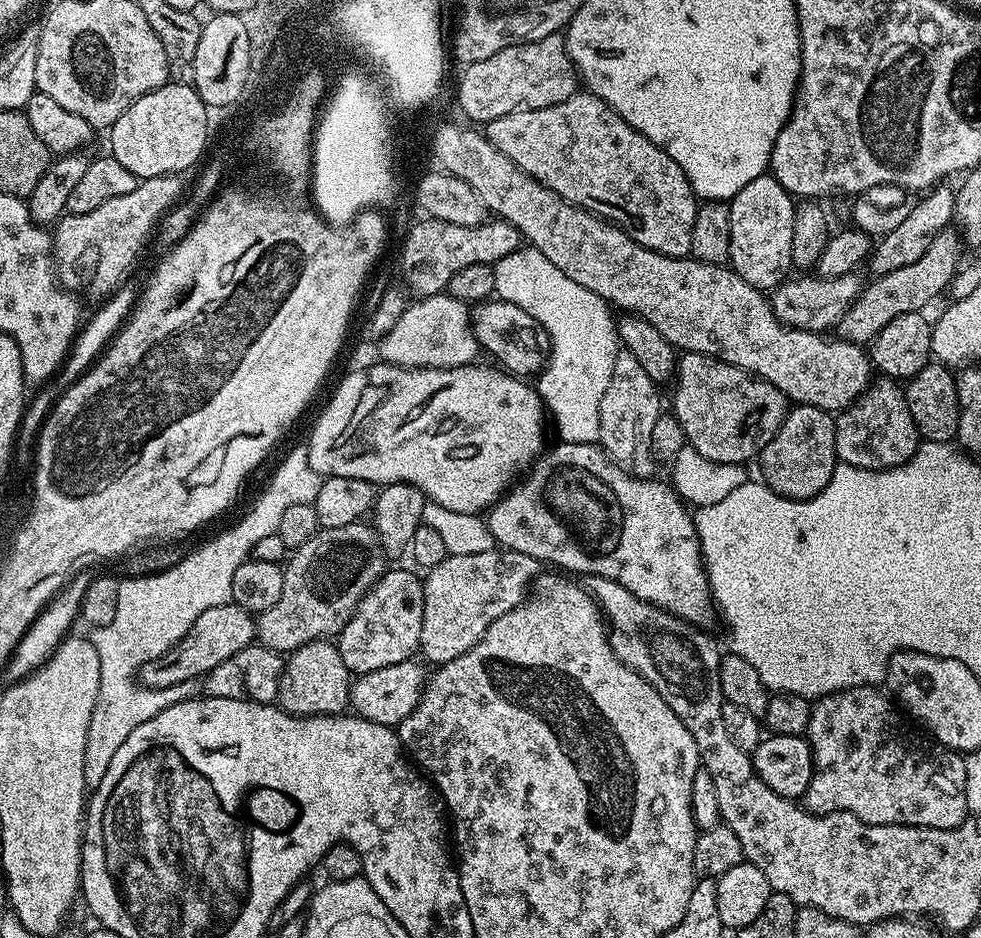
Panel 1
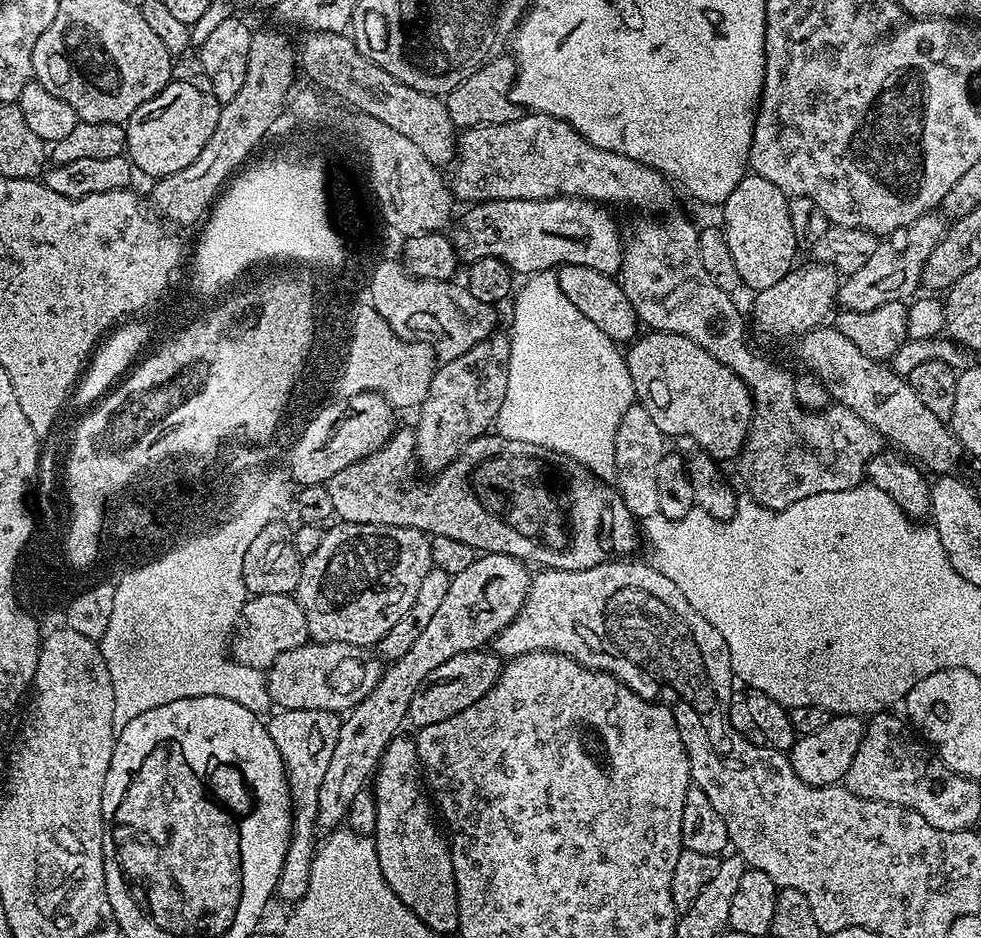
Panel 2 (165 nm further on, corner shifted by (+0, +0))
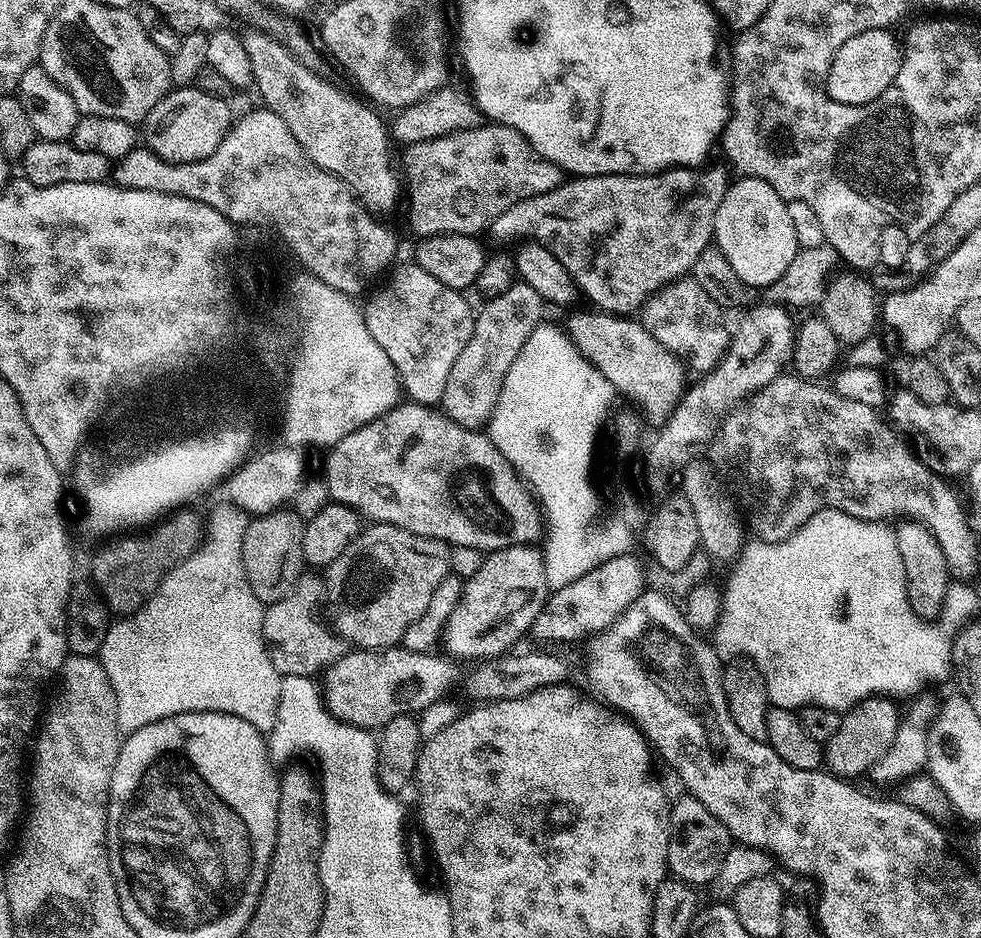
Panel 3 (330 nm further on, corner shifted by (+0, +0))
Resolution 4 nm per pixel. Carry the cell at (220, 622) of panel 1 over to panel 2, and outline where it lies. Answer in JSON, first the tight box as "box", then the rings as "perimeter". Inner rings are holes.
{"box":[230,594,309,670],"perimeter":[[[262,594],[245,600],[230,641],[230,656],[242,666],[266,670],[282,654],[309,643],[302,608],[292,594]]]}

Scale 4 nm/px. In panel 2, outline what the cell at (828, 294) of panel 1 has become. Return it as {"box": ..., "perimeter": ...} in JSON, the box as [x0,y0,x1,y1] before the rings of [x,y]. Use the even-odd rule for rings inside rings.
{"box":[836,214,945,312],"perimeter":[[[929,214],[920,217],[915,224],[907,229],[908,245],[905,246],[904,252],[895,252],[890,245],[886,244],[888,242],[880,242],[874,254],[870,255],[870,258],[859,267],[856,273],[850,273],[843,277],[841,286],[836,291],[839,307],[846,312],[850,310],[874,310],[877,306],[886,306],[886,302],[907,301],[909,298],[915,297],[917,295],[916,286],[918,288],[922,282],[920,275],[926,266],[926,258],[930,258],[930,250],[934,250],[934,246],[938,246],[938,242],[944,237],[945,231],[945,217],[940,214]]]}

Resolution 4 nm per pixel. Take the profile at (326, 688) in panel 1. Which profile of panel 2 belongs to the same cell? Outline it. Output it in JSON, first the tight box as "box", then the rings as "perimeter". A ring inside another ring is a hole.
{"box":[266,708,341,902],"perimeter":[[[286,708],[273,711],[267,717],[266,727],[274,746],[278,746],[278,754],[282,758],[284,768],[288,771],[288,789],[292,795],[292,841],[288,843],[286,858],[282,862],[282,874],[276,883],[276,896],[279,899],[297,902],[306,894],[312,860],[316,857],[318,849],[316,840],[318,792],[322,787],[322,778],[326,778],[330,757],[334,755],[341,723],[341,717],[337,713],[326,710]]]}

